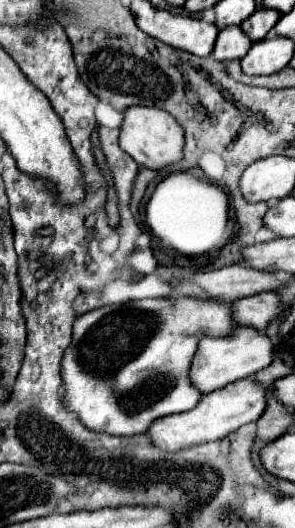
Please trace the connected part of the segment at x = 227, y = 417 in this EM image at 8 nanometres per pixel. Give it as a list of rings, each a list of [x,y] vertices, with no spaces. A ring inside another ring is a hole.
[[[239,380],[231,386],[223,386],[211,394],[203,394],[199,404],[187,412],[181,414],[169,414],[163,418],[157,418],[149,428],[147,428],[147,436],[151,438],[153,446],[159,446],[161,450],[183,450],[187,446],[199,446],[203,442],[215,442],[221,440],[229,434],[233,434],[239,426],[245,426],[249,422],[255,422],[263,410],[265,410],[267,402],[265,402],[265,388],[251,380]]]

